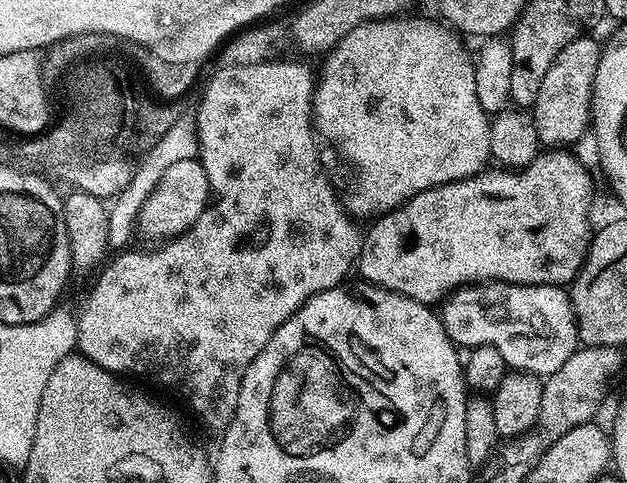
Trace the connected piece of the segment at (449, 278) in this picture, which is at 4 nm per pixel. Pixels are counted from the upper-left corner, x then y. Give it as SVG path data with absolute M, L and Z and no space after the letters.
M543 151L522 172L495 167L476 177L433 185L413 195L396 209L384 212L380 216L383 218L366 230L357 273L368 285L378 285L430 306L462 283L493 280L508 281L510 285L566 286L583 266L593 236L591 177L571 153L574 152Z

